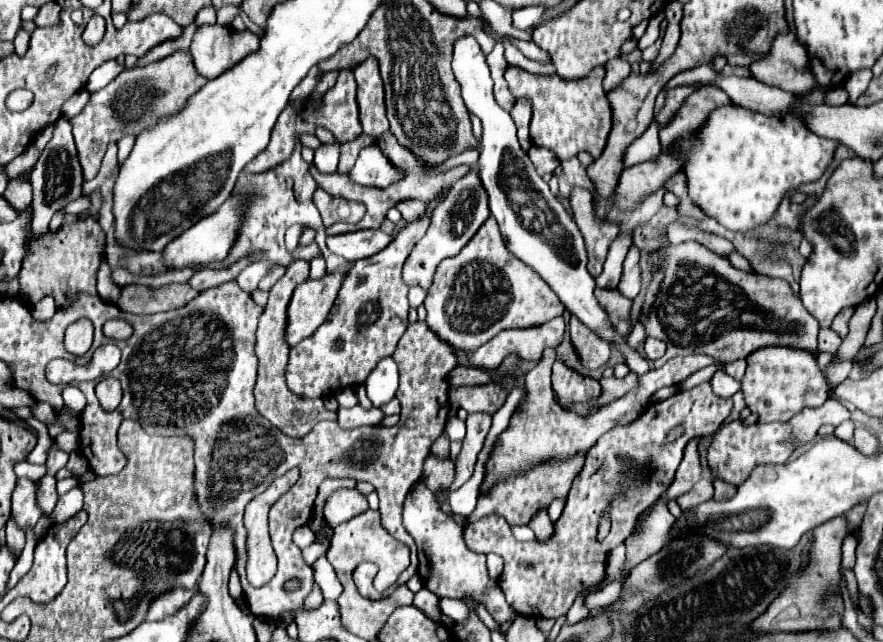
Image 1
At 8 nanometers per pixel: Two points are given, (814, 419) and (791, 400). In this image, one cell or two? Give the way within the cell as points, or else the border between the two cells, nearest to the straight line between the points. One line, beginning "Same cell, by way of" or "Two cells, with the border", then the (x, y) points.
Two cells, with the border (759, 421), (765, 424), (787, 423), (801, 410), (805, 408), (819, 408), (829, 399)

